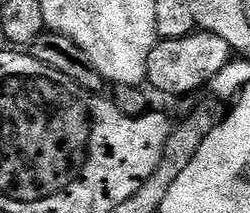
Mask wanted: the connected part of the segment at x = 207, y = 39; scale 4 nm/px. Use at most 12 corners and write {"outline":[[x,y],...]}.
{"outline":[[194,32],[161,40],[145,82],[161,94],[205,90],[233,57],[227,40]]}

